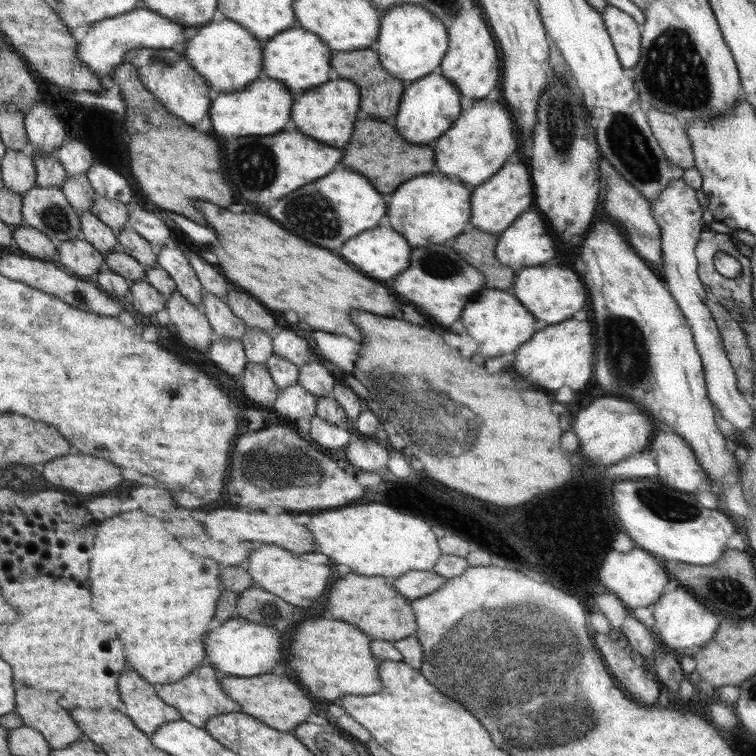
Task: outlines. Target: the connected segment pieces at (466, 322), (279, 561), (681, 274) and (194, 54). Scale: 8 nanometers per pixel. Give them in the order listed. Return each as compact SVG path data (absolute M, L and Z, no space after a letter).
M486 288L476 298L465 304L460 323L464 325L468 335L479 344L477 354L486 356L488 359L492 356L516 352L542 326L513 292L492 288Z
M260 543L256 550L252 550L252 554L248 556L248 562L243 567L252 577L256 587L264 588L266 592L300 608L310 608L324 594L324 586L326 590L330 590L328 586L332 582L330 566L304 562L296 556L296 553L288 552L274 544Z
M684 179L670 180L670 185L659 193L661 196L652 204L657 223L661 225L661 248L664 250L659 275L669 285L670 292L689 321L690 328L693 328L694 340L697 340L697 347L704 361L705 383L708 384L710 400L716 404L722 418L728 420L734 428L745 431L753 427L755 421L751 397L737 387L735 370L728 358L716 321L706 306L705 288L698 274L695 248L700 240L699 234L708 228L703 219L703 208L696 199L696 190L688 186Z
M218 17L208 24L202 25L193 38L186 40L185 58L189 60L194 69L200 72L210 88L220 93L241 91L264 75L263 44L264 41L258 40L241 24Z

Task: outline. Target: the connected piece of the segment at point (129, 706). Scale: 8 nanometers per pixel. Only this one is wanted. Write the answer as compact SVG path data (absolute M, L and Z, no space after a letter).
M127 667L117 680L126 716L148 735L152 735L162 724L181 719L177 708L166 704L157 695L154 684L146 682L134 669Z

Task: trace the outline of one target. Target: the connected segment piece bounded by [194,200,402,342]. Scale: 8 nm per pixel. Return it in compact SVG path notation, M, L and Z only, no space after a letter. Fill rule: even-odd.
M194 202L198 212L206 216L208 228L218 234L218 242L210 244L212 254L218 256L217 267L237 288L262 300L266 308L276 312L296 312L306 330L326 330L330 334L348 336L360 342L360 332L352 324L348 312L358 308L380 316L392 316L402 300L386 286L366 278L346 264L340 256L326 248L318 248L300 236L290 234L280 224L260 214L234 214L210 202ZM312 326L312 328L310 328Z

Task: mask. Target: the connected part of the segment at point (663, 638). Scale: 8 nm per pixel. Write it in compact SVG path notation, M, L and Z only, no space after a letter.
M678 588L674 592L668 592L654 604L652 611L654 624L649 631L666 646L670 648L692 648L692 646L705 646L706 642L714 636L718 628L718 618L714 612L706 610L690 592L684 588Z

